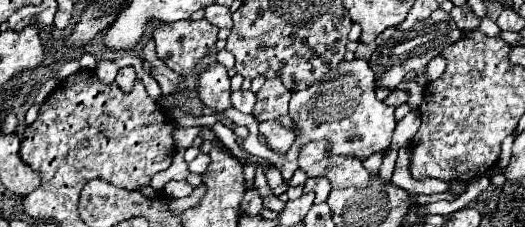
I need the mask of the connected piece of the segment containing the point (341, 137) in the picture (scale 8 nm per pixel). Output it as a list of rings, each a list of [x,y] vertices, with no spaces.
[[[353,59],[353,61],[341,61],[333,71],[329,71],[323,79],[315,81],[309,89],[293,93],[289,113],[299,125],[299,137],[285,155],[269,151],[267,145],[258,139],[258,121],[252,114],[241,113],[230,107],[224,111],[224,115],[236,125],[248,128],[247,139],[243,141],[241,147],[255,157],[269,157],[269,161],[281,171],[283,179],[289,181],[297,169],[299,151],[309,141],[329,139],[333,153],[357,155],[359,159],[367,159],[375,151],[389,149],[395,129],[395,117],[393,117],[395,109],[375,97],[373,85],[375,85],[375,73],[369,69],[369,63],[363,59]]]

